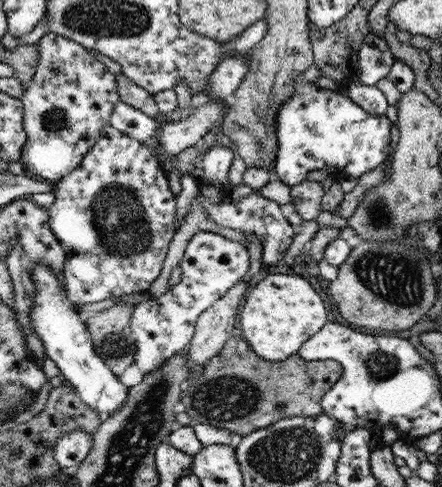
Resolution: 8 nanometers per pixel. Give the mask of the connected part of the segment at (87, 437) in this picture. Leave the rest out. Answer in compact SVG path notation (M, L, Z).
M83 429L63 434L52 447L53 459L61 469L74 471L88 458L93 449L93 442L94 436Z

